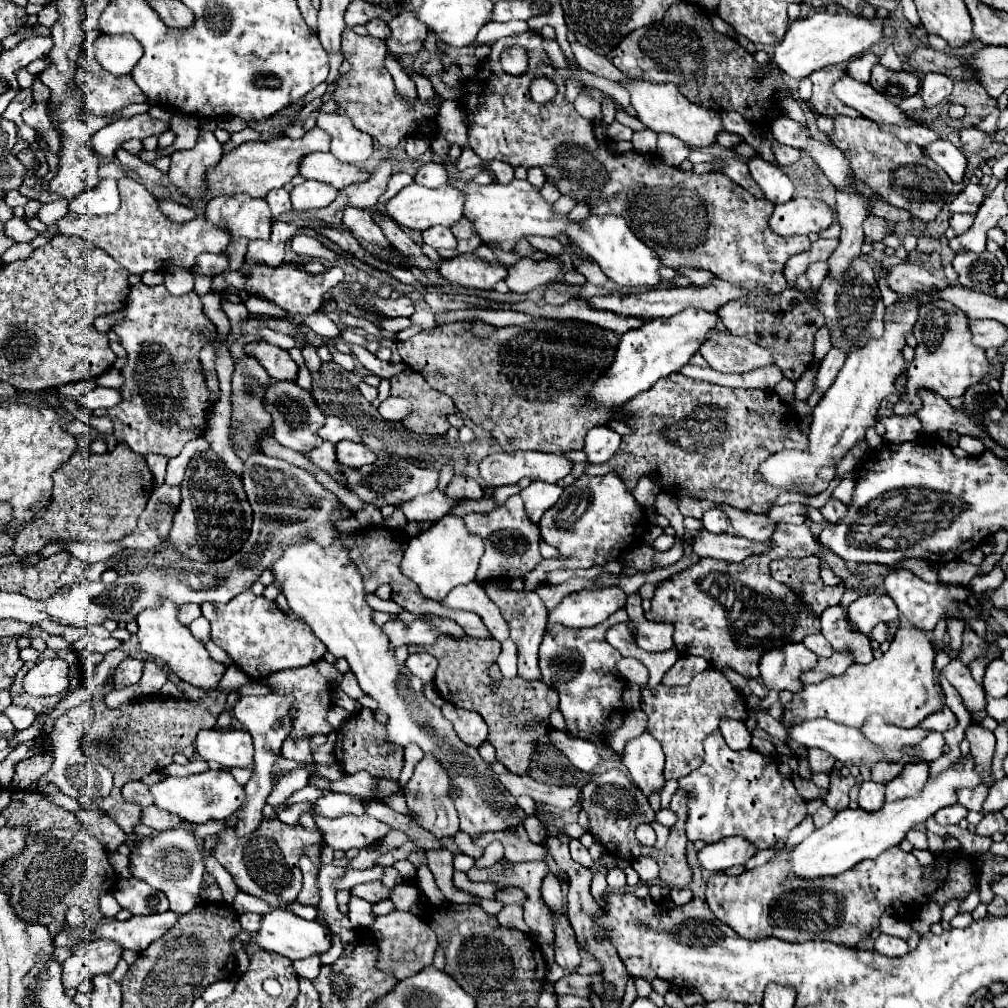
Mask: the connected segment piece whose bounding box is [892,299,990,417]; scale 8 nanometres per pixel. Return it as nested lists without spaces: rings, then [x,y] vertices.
[[[934,301],[920,307],[920,317],[914,327],[914,337],[918,341],[916,357],[910,363],[904,393],[894,403],[892,411],[900,417],[914,415],[920,409],[920,389],[928,389],[938,393],[944,399],[950,397],[962,397],[962,393],[980,383],[980,379],[990,371],[990,363],[986,361],[986,355],[980,347],[974,347],[970,343],[970,329],[968,329],[968,317],[954,307],[950,301]]]

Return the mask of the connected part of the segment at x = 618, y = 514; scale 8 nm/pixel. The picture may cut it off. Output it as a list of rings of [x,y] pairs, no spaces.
[[[616,473],[602,477],[582,475],[570,487],[564,489],[562,497],[554,507],[550,507],[540,523],[540,533],[544,541],[558,549],[558,559],[543,559],[534,571],[524,575],[525,591],[536,591],[546,585],[546,573],[556,569],[588,569],[594,565],[606,565],[608,561],[618,561],[630,547],[642,543],[642,507],[626,491],[624,481]]]

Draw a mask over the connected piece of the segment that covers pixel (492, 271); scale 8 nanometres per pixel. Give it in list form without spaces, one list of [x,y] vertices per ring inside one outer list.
[[[458,253],[440,263],[440,275],[460,287],[490,291],[494,283],[506,277],[506,269],[502,265],[486,265],[474,253]]]

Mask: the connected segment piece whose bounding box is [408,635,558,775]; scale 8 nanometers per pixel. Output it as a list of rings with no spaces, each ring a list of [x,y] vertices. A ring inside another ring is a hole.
[[[440,635],[434,645],[408,645],[408,651],[430,653],[432,657],[438,659],[434,685],[442,695],[442,699],[462,709],[472,709],[480,713],[488,725],[488,741],[496,749],[496,761],[500,761],[508,771],[516,775],[526,773],[530,757],[536,751],[536,743],[540,739],[546,739],[548,729],[544,729],[534,719],[522,717],[520,709],[556,709],[558,693],[546,687],[542,681],[524,681],[520,677],[492,681],[486,671],[500,653],[500,643],[496,639],[474,639],[474,637],[452,639],[448,635]],[[490,683],[496,685],[496,693],[490,691]]]

